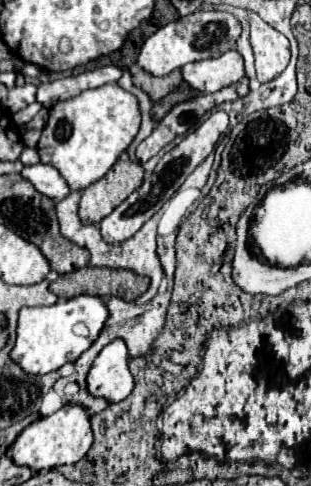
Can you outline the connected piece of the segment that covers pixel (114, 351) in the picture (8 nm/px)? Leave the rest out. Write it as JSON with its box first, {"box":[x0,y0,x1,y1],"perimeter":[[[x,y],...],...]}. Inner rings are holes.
{"box":[87,339,135,403],"perimeter":[[[113,339],[101,349],[87,375],[87,387],[91,395],[103,397],[111,403],[123,401],[133,391],[135,381],[129,371],[129,353],[125,341]]]}

